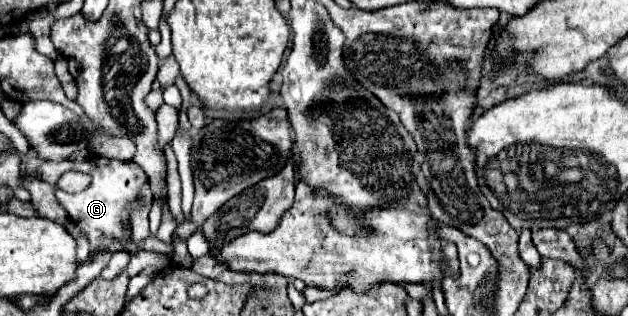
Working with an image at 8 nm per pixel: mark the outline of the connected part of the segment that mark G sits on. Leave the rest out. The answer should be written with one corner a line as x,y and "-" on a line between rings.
88,158
84,162
74,162
74,160
68,160
68,162
60,162
60,164
48,164
44,162
40,168
38,168
38,178
42,182
48,182
52,186
56,186
58,178
68,172
68,170
78,170
78,172
84,172
92,178
90,186
84,190
84,192
78,192
78,194
68,194
60,188
56,188
56,200
58,204
68,212
70,220
80,224
82,226
82,232
88,236
88,242
90,242
90,250
92,252
98,252
100,248
106,250
108,244
112,242
112,238
124,238
122,234
122,224
120,224
120,212
122,208
132,202
132,208
134,208
134,202
138,198
138,190
140,186
146,182
146,174
144,170
134,164
134,162
122,162
122,160
108,160
108,158

